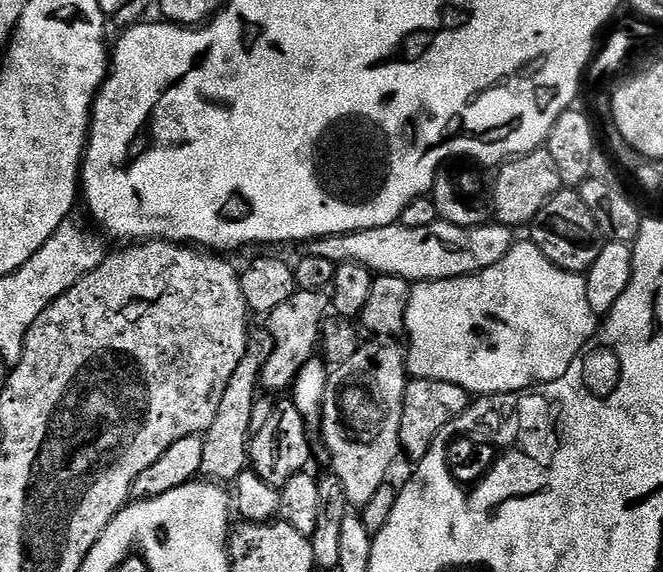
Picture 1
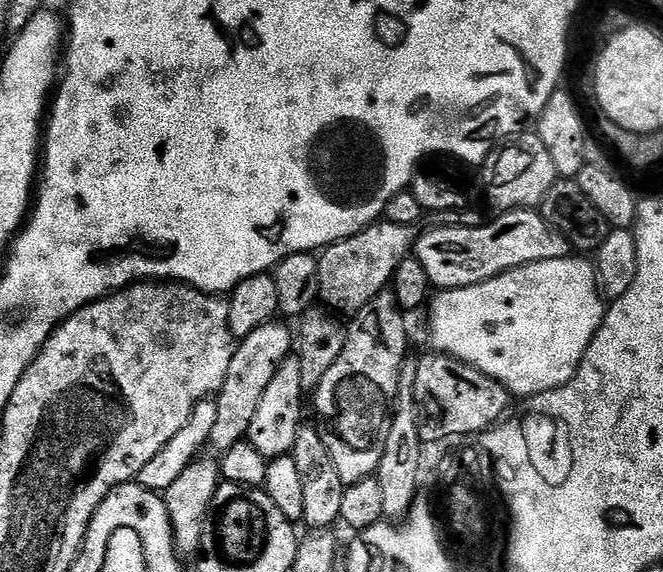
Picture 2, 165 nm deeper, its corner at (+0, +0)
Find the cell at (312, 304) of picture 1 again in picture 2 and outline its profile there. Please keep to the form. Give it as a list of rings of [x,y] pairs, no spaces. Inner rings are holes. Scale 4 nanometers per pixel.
[[[273,322],[266,326],[258,326],[254,334],[239,341],[235,345],[230,358],[230,370],[226,370],[226,382],[222,382],[220,391],[215,397],[218,415],[214,421],[214,431],[208,439],[208,448],[217,454],[229,452],[234,446],[245,443],[250,422],[262,402],[262,394],[266,394],[266,386],[270,386],[278,366],[294,352],[294,332],[284,322]]]

